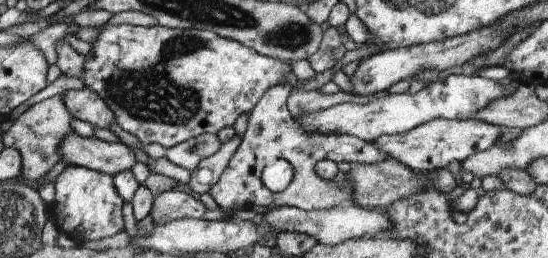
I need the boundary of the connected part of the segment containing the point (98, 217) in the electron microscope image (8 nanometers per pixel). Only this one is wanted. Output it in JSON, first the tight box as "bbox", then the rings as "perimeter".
{"bbox":[49,165,124,241],"perimeter":[[[68,165],[55,182],[55,202],[49,215],[65,236],[84,238],[85,241],[97,241],[111,237],[124,229],[122,220],[123,198],[116,190],[113,176],[98,173],[97,170]]]}

